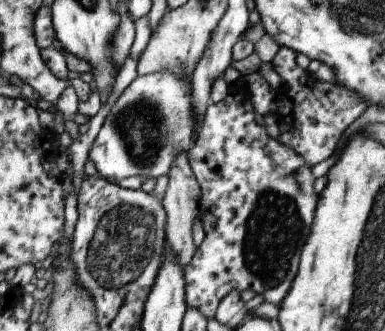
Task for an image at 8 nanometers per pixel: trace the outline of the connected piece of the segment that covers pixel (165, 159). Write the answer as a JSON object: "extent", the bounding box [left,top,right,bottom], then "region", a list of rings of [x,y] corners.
{"extent":[88,71,195,180],"region":[[[169,71],[148,75],[137,75],[115,99],[109,113],[91,143],[88,159],[96,168],[96,176],[107,180],[121,180],[128,176],[148,176],[157,178],[167,174],[177,153],[185,153],[195,140],[194,118],[190,101],[191,75],[178,71],[175,75]]]}

